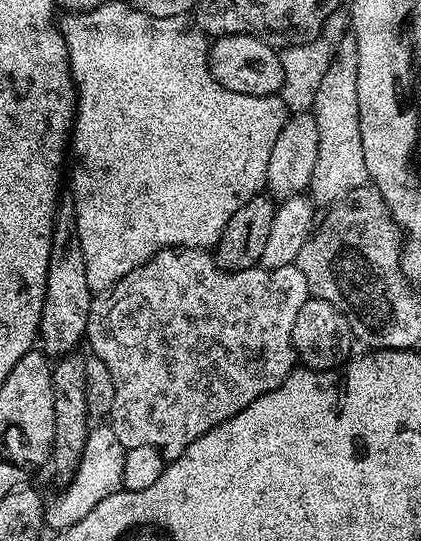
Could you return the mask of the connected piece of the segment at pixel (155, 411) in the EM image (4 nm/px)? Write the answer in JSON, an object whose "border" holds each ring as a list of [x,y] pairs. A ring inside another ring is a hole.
{"border":[[[166,247],[165,250],[158,251],[152,259],[145,261],[145,265],[121,277],[117,285],[113,285],[108,291],[96,294],[92,298],[89,309],[85,339],[88,344],[91,342],[90,354],[105,361],[109,373],[113,373],[116,396],[113,400],[109,423],[111,423],[112,433],[115,434],[114,442],[127,448],[149,445],[159,448],[164,456],[174,457],[189,445],[193,445],[193,441],[197,441],[201,433],[209,433],[209,429],[221,425],[221,421],[229,421],[229,417],[241,413],[241,409],[245,409],[249,401],[257,401],[257,397],[277,389],[285,381],[285,377],[289,377],[292,371],[296,370],[293,321],[297,321],[297,313],[301,313],[301,305],[305,305],[308,297],[305,273],[301,273],[298,265],[277,269],[256,265],[244,271],[223,271],[216,265],[214,254],[202,247]]]}

